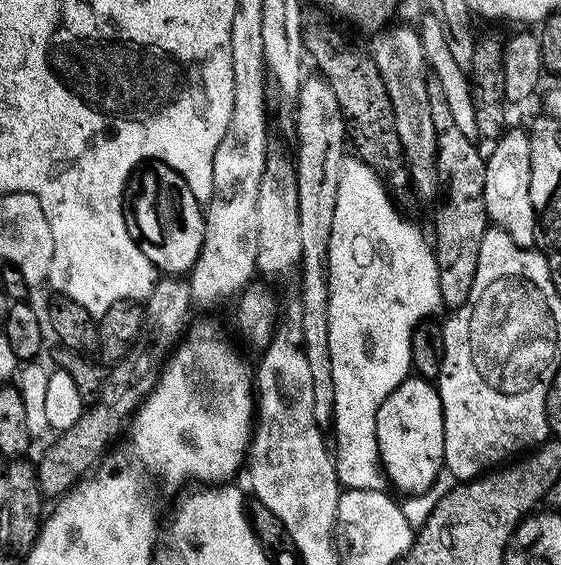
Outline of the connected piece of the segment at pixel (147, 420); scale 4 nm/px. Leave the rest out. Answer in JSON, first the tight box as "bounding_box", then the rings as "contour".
{"bounding_box":[126,319,254,485],"contour":[[[204,319],[187,328],[186,334],[164,360],[153,389],[136,408],[126,427],[128,447],[144,467],[168,483],[197,479],[200,485],[224,485],[236,470],[243,468],[254,430],[254,371],[220,336],[220,327]]]}

